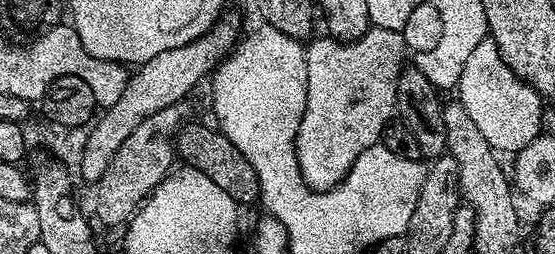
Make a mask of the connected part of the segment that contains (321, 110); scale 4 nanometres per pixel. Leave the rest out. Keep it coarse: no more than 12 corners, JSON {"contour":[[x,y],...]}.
{"contour":[[405,42],[305,46],[297,163],[329,190],[397,112]]}

